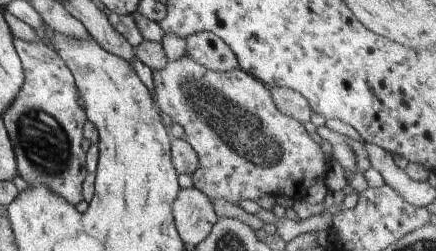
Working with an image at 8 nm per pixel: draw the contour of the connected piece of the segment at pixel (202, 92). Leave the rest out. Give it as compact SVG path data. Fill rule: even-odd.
M186 56L178 61L168 61L165 68L152 72L155 105L163 115L171 117L173 124L179 124L185 130L185 140L195 151L199 165L191 175L193 187L209 199L222 198L236 206L243 198L257 199L264 194L302 200L309 187L325 181L329 162L320 145L299 121L279 112L270 89L259 79L239 67L229 72L210 71Z

